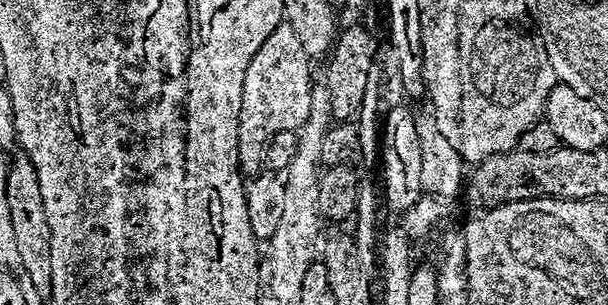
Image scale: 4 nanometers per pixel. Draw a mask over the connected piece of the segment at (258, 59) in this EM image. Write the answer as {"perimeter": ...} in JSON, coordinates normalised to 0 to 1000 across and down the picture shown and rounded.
{"perimeter":[[[464,75],[444,128],[424,154],[424,180],[405,220],[405,272],[398,272],[398,364],[391,403],[391,521],[396,557],[408,574],[429,564],[438,495],[459,436],[487,436],[510,377],[510,311],[516,256],[510,193],[484,115],[484,89]]]}

